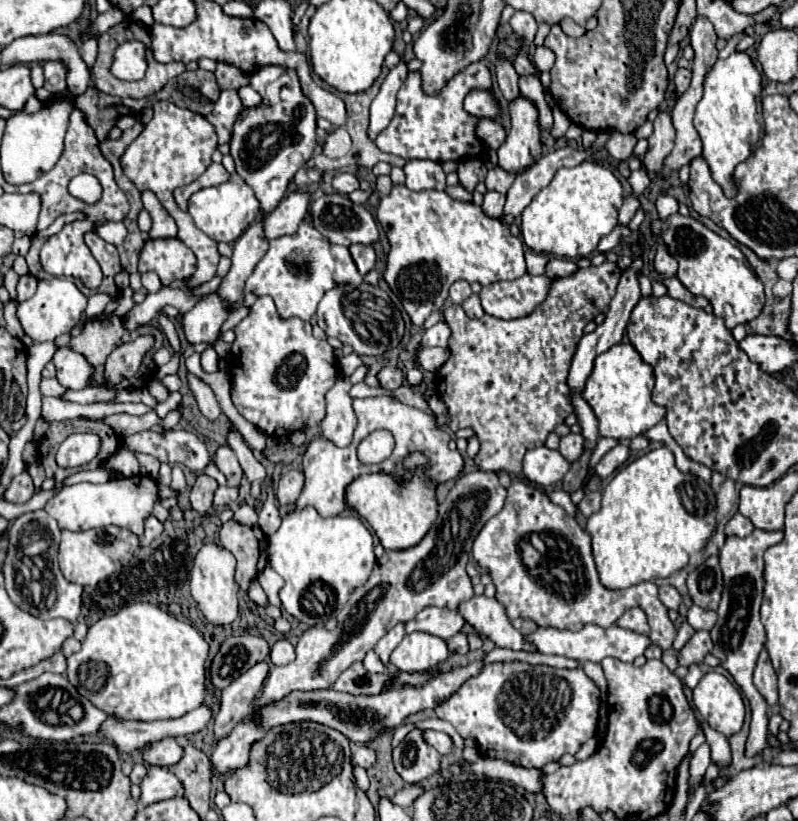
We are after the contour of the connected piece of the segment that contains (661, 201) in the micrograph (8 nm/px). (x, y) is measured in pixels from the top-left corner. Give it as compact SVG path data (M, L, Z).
M660 195L656 199L656 211L658 211L658 217L660 219L666 219L672 213L678 211L678 201L674 197L670 197L670 195Z

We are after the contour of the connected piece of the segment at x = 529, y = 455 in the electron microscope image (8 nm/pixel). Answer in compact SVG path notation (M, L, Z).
M536 447L526 451L524 455L524 477L530 483L540 487L552 487L568 473L570 463L560 455L560 451L552 451L548 447Z

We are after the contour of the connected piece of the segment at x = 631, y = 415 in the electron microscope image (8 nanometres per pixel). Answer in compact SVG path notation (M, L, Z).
M618 343L596 357L594 371L588 377L582 395L598 417L598 429L602 437L630 441L660 423L666 415L666 409L652 401L652 389L652 367L638 355L638 351L630 343Z

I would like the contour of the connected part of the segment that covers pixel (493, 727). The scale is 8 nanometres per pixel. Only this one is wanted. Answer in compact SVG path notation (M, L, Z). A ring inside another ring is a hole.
M488 663L480 675L468 679L450 699L434 711L438 719L452 723L462 739L474 739L482 757L502 759L522 767L542 769L550 761L558 761L564 753L576 755L580 747L596 735L600 709L600 689L578 669L554 669L530 663Z

